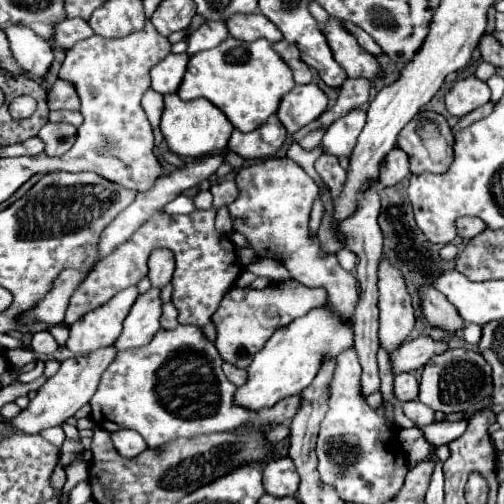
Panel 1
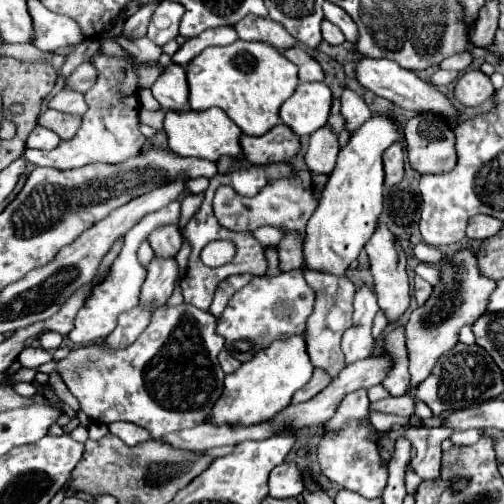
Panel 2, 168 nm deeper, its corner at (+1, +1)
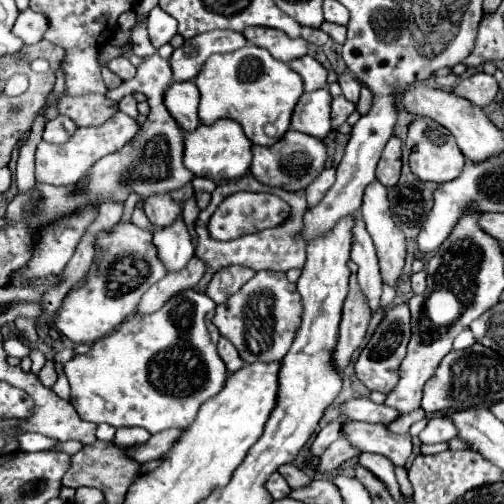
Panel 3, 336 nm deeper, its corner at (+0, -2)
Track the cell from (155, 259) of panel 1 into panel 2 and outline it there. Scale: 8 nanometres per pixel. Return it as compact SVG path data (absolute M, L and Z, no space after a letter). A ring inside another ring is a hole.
M162 225L150 233L150 245L156 255L174 257L182 245L182 233L178 225Z

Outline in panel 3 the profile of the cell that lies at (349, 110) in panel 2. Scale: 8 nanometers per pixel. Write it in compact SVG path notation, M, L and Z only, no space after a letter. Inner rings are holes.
M341 74L337 82L339 82L339 86L341 86L345 98L357 106L359 94L361 94L361 84L353 78L353 74Z

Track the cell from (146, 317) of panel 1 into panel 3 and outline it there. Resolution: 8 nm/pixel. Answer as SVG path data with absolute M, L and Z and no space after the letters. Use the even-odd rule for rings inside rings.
M179 218L173 226L155 232L153 244L157 248L157 258L161 260L167 272L179 272L193 258L191 238L183 224L183 218Z

